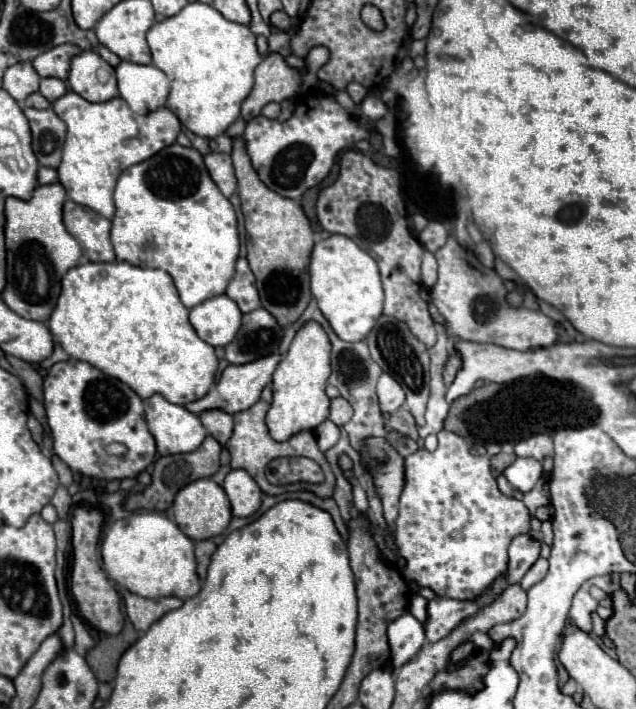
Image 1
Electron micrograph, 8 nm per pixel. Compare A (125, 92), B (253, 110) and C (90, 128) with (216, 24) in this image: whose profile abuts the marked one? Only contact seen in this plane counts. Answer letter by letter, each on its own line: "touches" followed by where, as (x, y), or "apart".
A: touches (167, 78)
B: touches (252, 86)
C: touches (174, 115)

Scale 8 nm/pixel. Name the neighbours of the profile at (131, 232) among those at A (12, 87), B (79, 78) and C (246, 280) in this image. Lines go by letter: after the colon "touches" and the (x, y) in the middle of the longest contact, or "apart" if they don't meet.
A: apart
B: apart
C: touches (233, 275)

